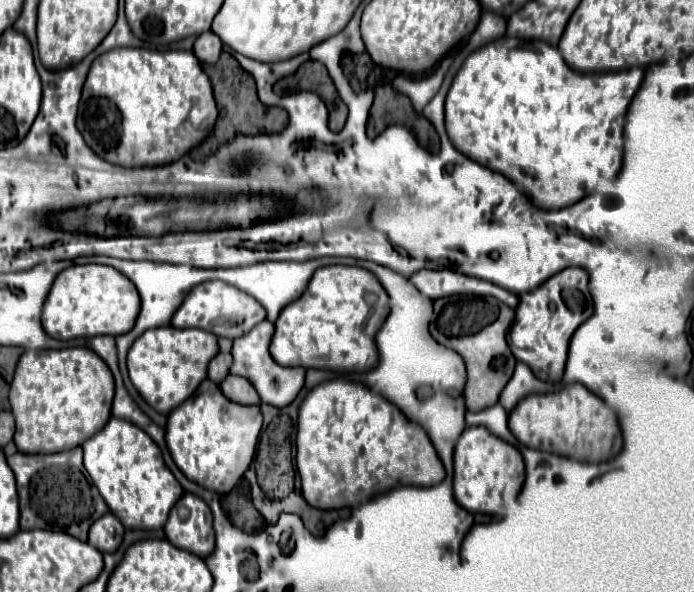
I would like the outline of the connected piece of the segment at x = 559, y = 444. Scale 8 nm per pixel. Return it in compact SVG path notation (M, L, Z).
M569 384L553 394L531 394L523 398L509 414L509 430L529 448L593 464L615 458L623 448L615 412L581 384Z

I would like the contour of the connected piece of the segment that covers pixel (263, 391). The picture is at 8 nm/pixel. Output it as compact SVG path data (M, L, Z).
M263 320L247 336L241 336L241 338L233 340L233 366L231 366L231 374L247 378L255 386L255 390L259 392L259 396L261 396L261 400L265 404L283 408L283 406L289 406L297 398L299 390L303 388L305 368L283 368L283 366L279 366L271 358L269 344L271 344L273 332L275 332L275 326L271 322L267 322L267 320Z

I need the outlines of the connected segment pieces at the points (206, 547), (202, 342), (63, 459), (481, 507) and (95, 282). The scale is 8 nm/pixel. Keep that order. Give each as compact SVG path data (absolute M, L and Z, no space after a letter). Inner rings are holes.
M185 494L173 506L169 520L165 524L165 534L167 534L167 540L175 548L193 552L195 556L205 560L215 544L213 516L211 516L209 506L201 498L193 494ZM181 508L187 510L185 518L181 518L179 514Z
M173 326L153 328L147 330L143 336L139 336L129 350L127 356L129 378L153 410L169 414L173 408L183 404L183 400L187 400L207 378L209 360L213 360L217 352L219 352L217 336L213 336L211 332L199 328L181 330Z
M73 448L59 454L23 454L15 452L7 458L15 478L21 502L21 530L53 530L87 542L89 526L109 512L105 500L93 486L83 466L83 450Z
M483 426L465 428L455 446L455 476L453 490L455 500L471 514L499 514L503 510L503 500L507 494L519 496L525 482L525 462L521 452L503 442L501 438L487 432Z
M87 264L87 266L71 266L63 270L45 300L41 322L45 332L57 340L71 340L79 336L101 336L111 334L119 336L133 328L137 320L137 312L141 310L141 298L137 296L137 288L121 276L115 268Z

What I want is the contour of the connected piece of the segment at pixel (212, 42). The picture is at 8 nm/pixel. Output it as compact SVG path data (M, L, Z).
M203 32L197 42L195 42L195 48L193 48L193 54L201 60L201 62L207 62L207 64L215 64L219 60L219 54L221 54L221 40L213 34L213 32Z

